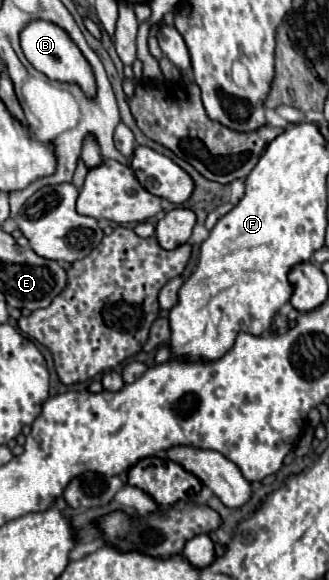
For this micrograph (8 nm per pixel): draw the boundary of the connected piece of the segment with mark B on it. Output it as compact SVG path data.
M31 20L19 34L19 44L21 50L25 54L25 58L29 60L29 64L43 72L49 80L57 80L57 82L67 82L67 84L77 84L83 94L87 98L95 98L97 92L97 84L95 84L95 74L91 64L87 62L87 58L83 56L83 52L77 48L77 44L71 40L71 36L57 24L47 22L47 20Z

